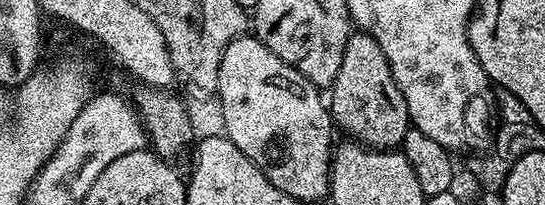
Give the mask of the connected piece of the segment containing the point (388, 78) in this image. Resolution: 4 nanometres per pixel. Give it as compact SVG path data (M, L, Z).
M361 31L351 32L344 47L340 71L336 71L336 79L328 89L328 108L333 124L341 132L343 129L347 138L360 141L372 149L397 150L402 144L406 130L411 128L408 103L404 103L404 95L400 95L400 87L396 87L396 79L392 79L392 67L388 67L388 58L384 56L384 50L372 35Z

